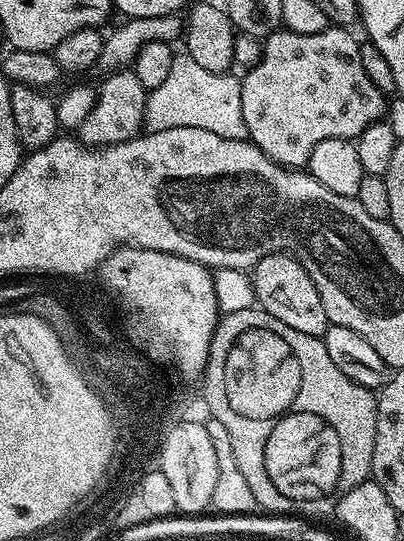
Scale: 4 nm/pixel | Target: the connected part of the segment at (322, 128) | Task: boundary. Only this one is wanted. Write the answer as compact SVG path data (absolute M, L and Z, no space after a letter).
M331 25L320 33L276 30L266 36L260 61L241 76L241 108L248 138L265 155L284 167L305 168L312 157L312 149L316 149L320 141L357 140L358 135L368 129L368 125L379 122L388 110L387 96L376 89L376 85L372 85L372 80L368 78L368 73L364 73L359 40L354 40L346 31L349 30L338 25Z

